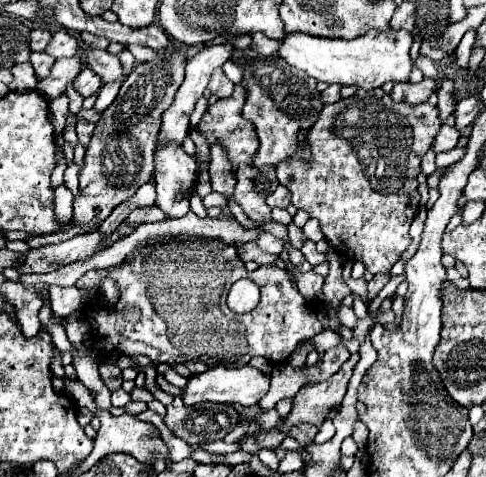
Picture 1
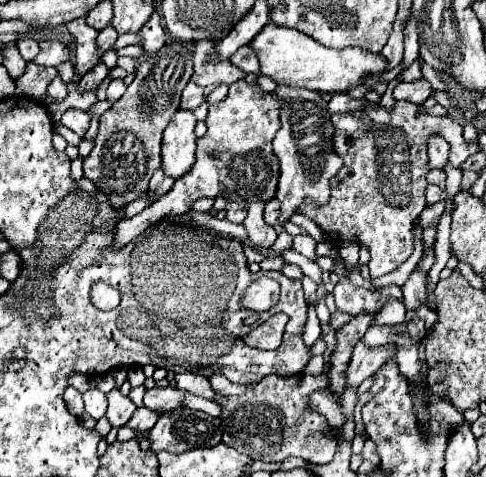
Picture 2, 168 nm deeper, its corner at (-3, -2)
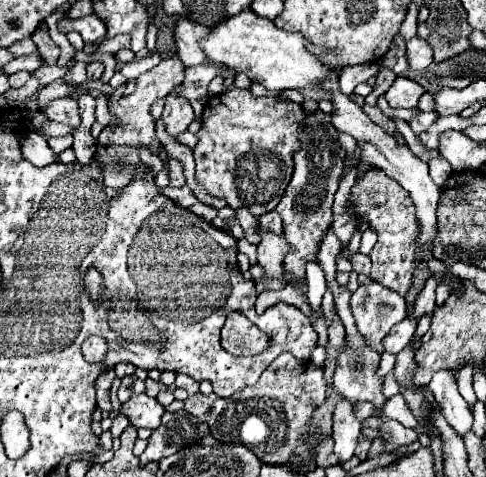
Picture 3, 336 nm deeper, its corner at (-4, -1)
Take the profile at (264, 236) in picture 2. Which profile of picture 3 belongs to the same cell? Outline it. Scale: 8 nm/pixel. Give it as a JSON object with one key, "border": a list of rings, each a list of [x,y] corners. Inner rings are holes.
{"border":[[[262,225],[256,227],[256,233],[260,235],[258,243],[258,263],[266,269],[266,277],[282,277],[282,255],[290,251],[286,247],[286,239],[282,235],[276,235],[274,231],[264,231]]]}

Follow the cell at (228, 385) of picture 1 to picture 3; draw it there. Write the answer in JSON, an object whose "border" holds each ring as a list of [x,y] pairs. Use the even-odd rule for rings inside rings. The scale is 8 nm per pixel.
{"border":[[[142,393],[142,395],[134,395],[128,403],[124,403],[118,413],[126,415],[134,427],[156,429],[160,425],[164,405],[160,405],[154,397]]]}

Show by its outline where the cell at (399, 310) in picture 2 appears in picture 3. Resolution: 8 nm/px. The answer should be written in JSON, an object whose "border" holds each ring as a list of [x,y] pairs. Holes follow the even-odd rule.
{"border":[[[404,319],[402,323],[396,323],[390,333],[382,339],[382,349],[386,353],[398,353],[402,351],[402,347],[406,347],[406,343],[412,339],[416,331],[416,323],[410,323],[410,319]]]}

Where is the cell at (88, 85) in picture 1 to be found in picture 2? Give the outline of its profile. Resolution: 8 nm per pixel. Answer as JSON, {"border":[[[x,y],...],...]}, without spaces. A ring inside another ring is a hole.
{"border":[[[103,62],[97,64],[97,68],[93,68],[93,72],[87,72],[79,80],[79,90],[93,90],[93,88],[97,88],[105,80],[107,74],[109,74],[109,68]]]}

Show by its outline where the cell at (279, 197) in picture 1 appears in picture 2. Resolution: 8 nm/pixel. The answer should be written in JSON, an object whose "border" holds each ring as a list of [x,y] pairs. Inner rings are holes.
{"border":[[[273,198],[269,204],[265,204],[265,222],[273,226],[277,218],[279,218],[279,204],[277,204],[277,198]]]}

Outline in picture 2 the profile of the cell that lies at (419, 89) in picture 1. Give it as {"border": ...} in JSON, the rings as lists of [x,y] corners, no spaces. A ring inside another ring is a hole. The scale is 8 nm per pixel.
{"border":[[[419,78],[415,82],[399,82],[393,90],[395,100],[405,100],[413,104],[423,104],[431,94],[433,94],[433,88],[425,78]]]}

